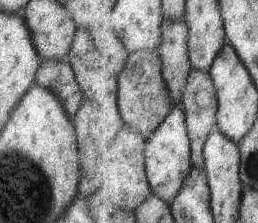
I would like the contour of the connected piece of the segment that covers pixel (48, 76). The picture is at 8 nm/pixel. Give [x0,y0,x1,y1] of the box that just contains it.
[35,59,83,119]

